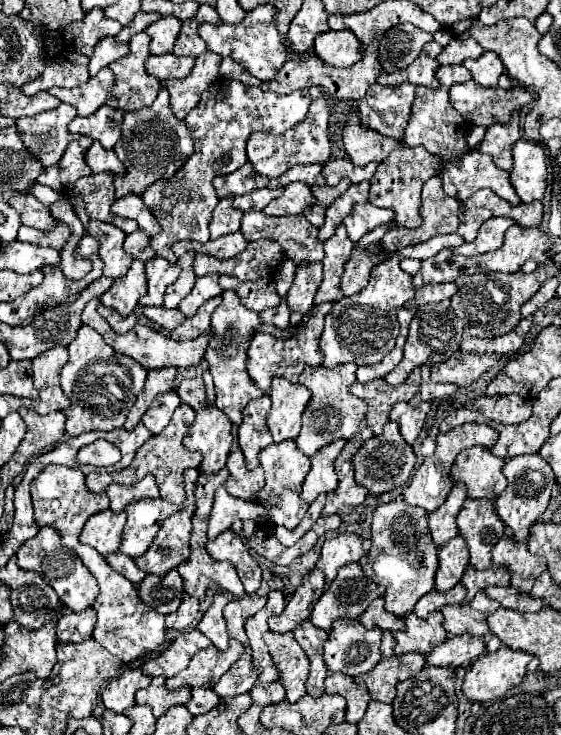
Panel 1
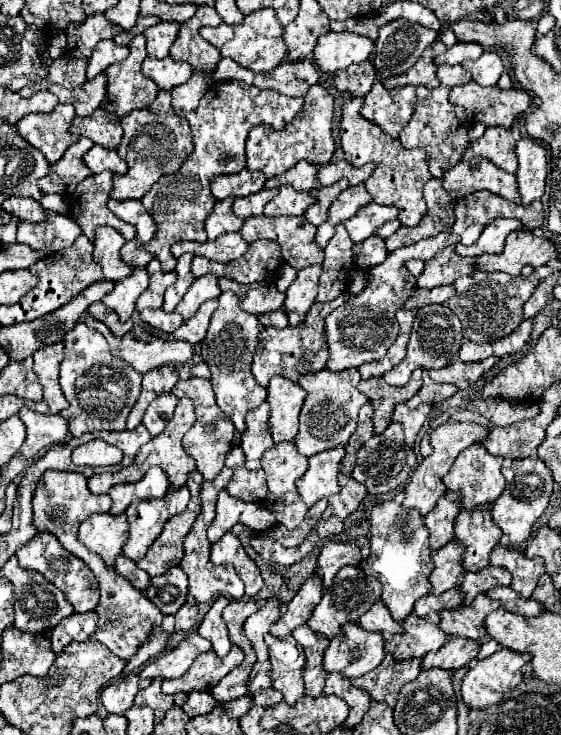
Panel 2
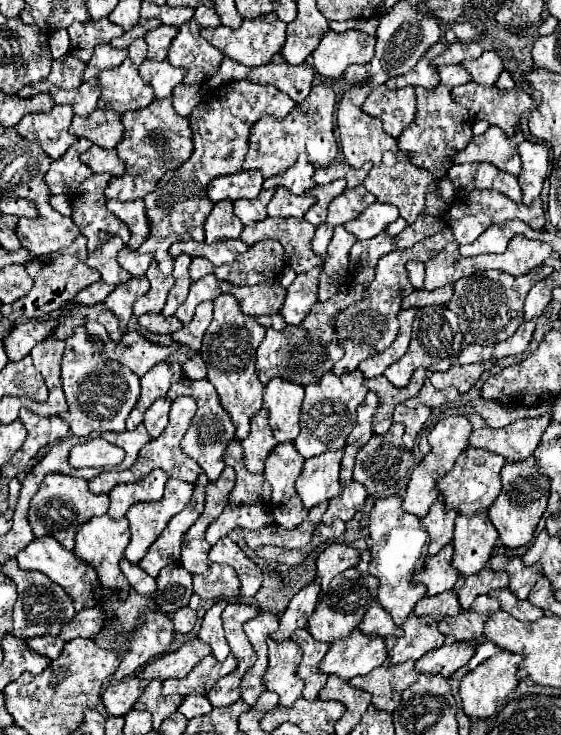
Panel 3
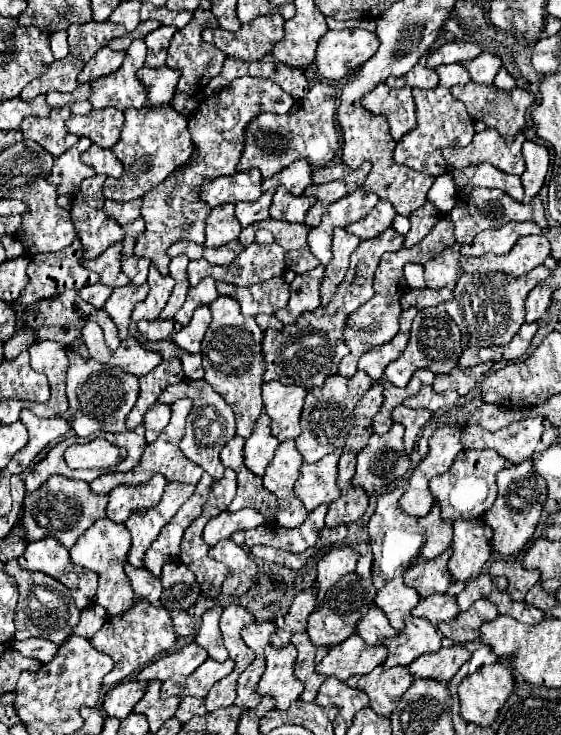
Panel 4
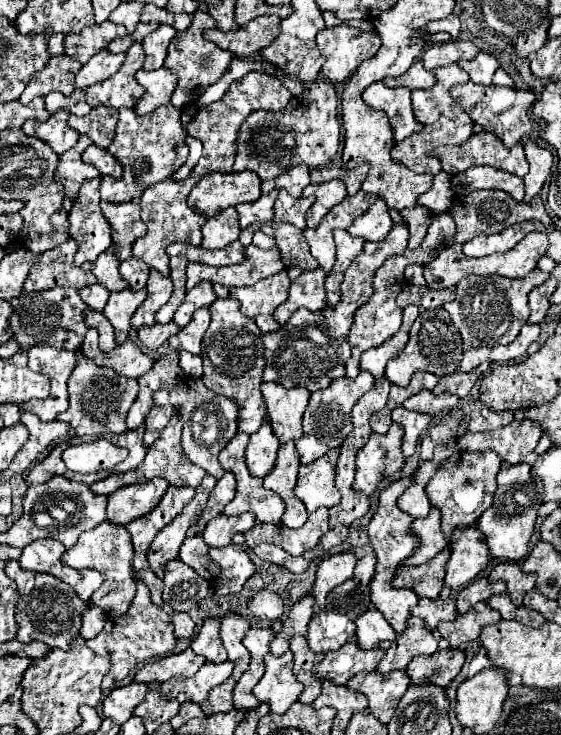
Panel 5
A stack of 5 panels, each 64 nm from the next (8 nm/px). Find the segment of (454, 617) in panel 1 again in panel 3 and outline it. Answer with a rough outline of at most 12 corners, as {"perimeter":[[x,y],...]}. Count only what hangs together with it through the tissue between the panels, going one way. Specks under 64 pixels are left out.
{"perimeter":[[488,595],[478,596],[468,610],[444,616],[444,636],[474,642],[484,622],[500,608]]}

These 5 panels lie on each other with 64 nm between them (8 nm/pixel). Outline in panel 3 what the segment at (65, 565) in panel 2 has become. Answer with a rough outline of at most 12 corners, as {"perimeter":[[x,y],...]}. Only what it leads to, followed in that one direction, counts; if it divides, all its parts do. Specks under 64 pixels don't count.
{"perimeter":[[36,538],[16,556],[66,590],[76,612],[100,604],[100,580],[56,542]]}

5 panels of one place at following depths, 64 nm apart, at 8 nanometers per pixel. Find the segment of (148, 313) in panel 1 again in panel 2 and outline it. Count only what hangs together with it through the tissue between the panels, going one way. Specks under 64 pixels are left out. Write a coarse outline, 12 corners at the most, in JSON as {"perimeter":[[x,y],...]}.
{"perimeter":[[146,308],[140,318],[164,332],[174,332],[184,322],[178,312]]}

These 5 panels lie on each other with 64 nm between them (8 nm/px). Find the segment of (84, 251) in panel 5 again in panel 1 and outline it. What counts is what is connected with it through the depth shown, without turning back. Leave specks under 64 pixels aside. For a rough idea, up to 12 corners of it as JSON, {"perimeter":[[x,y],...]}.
{"perimeter":[[108,172],[80,178],[70,192],[76,216],[114,224],[130,234],[138,222],[110,210],[116,200]]}

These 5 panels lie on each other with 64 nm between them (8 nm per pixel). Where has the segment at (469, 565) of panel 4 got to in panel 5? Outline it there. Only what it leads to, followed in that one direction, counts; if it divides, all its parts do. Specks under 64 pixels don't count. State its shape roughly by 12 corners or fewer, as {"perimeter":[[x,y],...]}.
{"perimeter":[[452,532],[446,586],[470,584],[488,564],[484,534]]}

